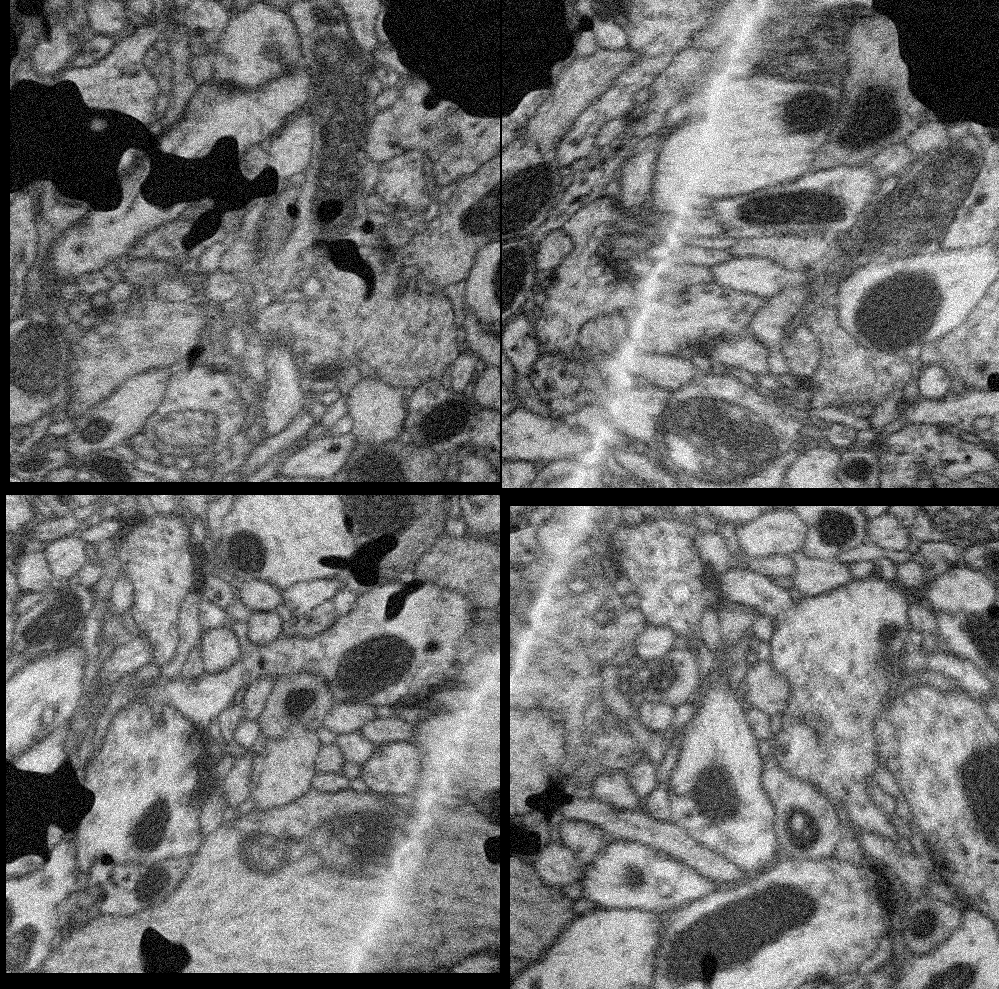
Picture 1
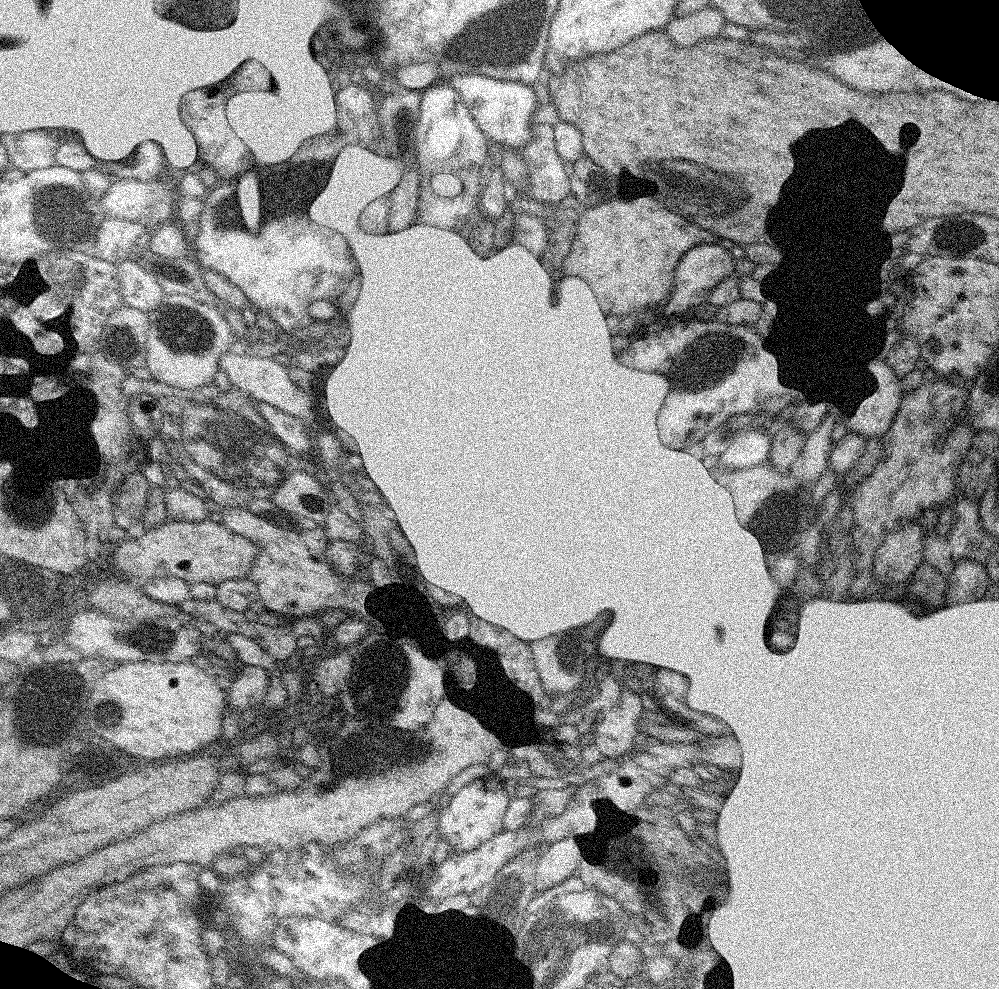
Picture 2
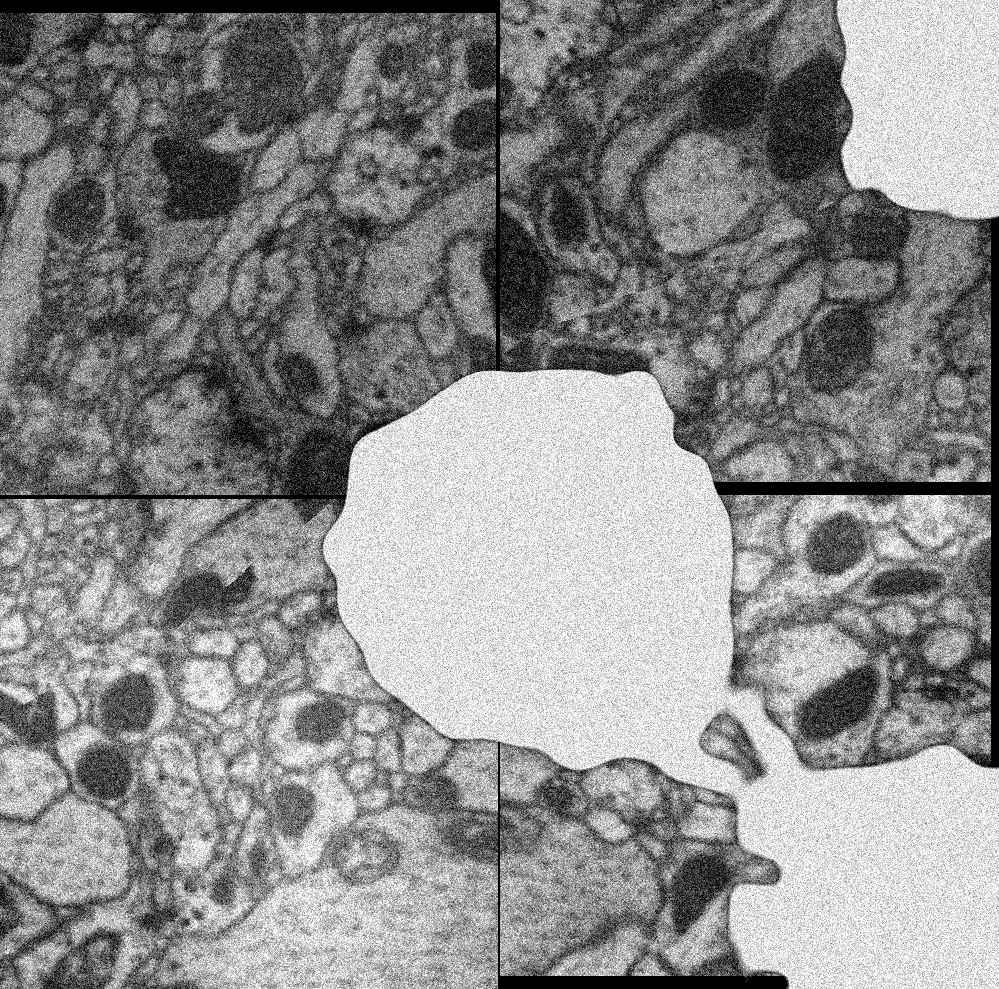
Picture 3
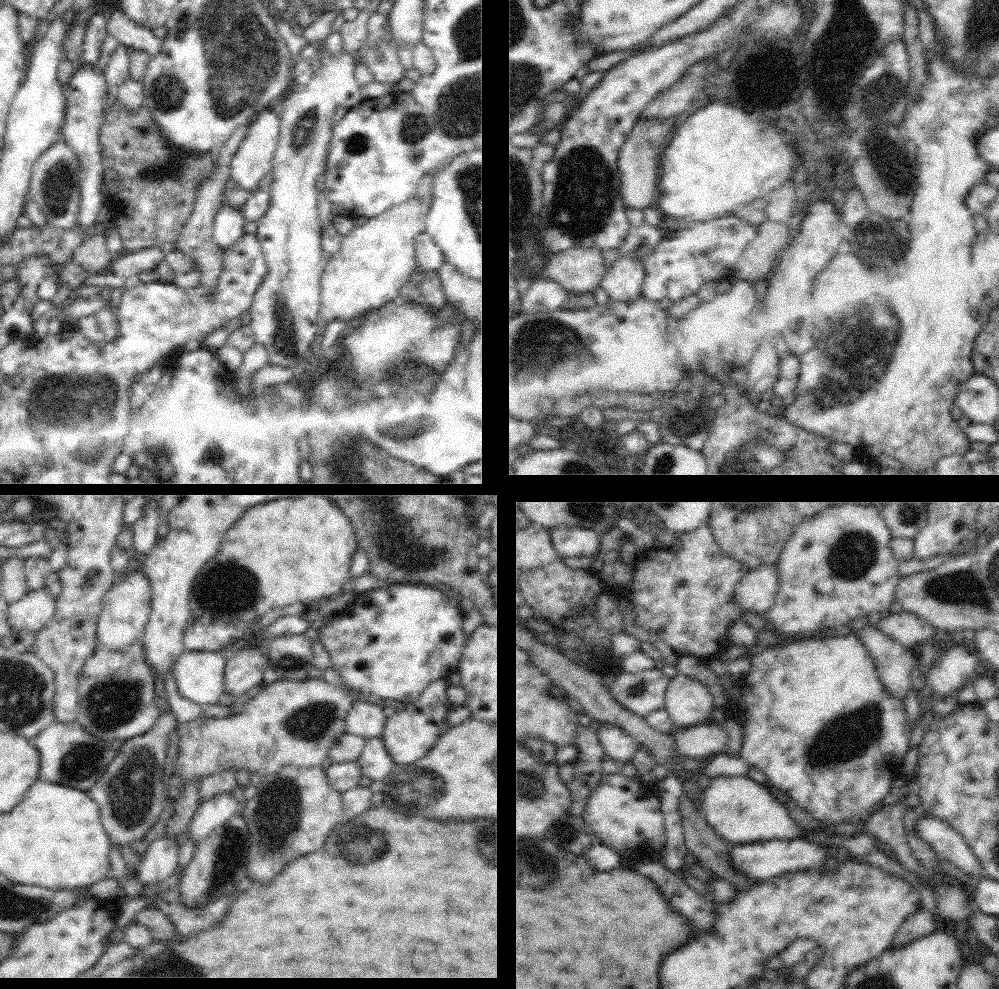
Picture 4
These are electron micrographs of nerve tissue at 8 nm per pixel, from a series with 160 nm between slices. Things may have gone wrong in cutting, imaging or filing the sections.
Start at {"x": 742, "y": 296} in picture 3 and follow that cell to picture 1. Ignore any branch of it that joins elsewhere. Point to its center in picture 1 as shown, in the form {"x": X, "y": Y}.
{"x": 760, "y": 277}

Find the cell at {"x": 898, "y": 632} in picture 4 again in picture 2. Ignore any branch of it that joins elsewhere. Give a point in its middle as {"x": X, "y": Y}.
{"x": 169, "y": 240}

